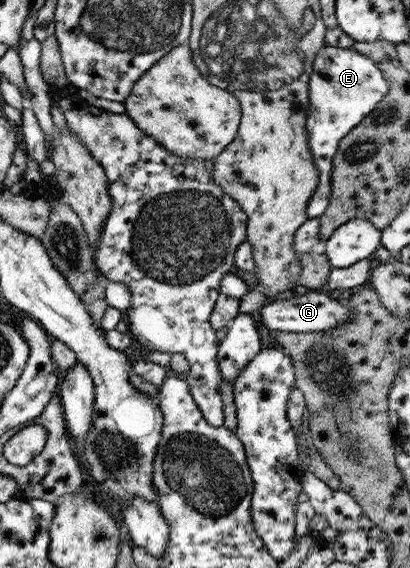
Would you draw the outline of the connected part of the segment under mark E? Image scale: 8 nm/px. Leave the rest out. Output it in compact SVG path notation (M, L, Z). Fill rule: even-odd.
M327 45L317 53L312 67L311 79L308 81L311 107L306 120L306 131L320 180L308 204L309 219L321 216L329 206L332 193L332 158L337 152L339 141L359 122L367 119L367 114L371 115L391 90L387 73L372 57L361 53L358 47L338 48Z

